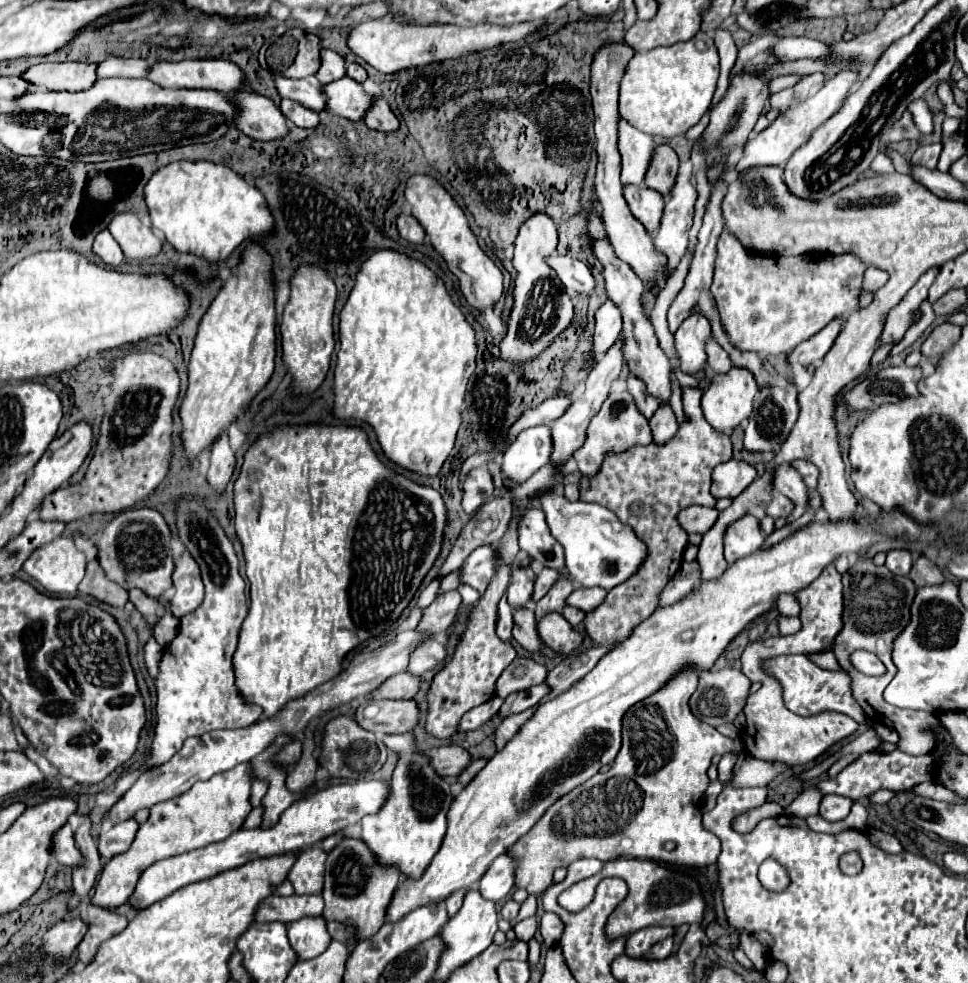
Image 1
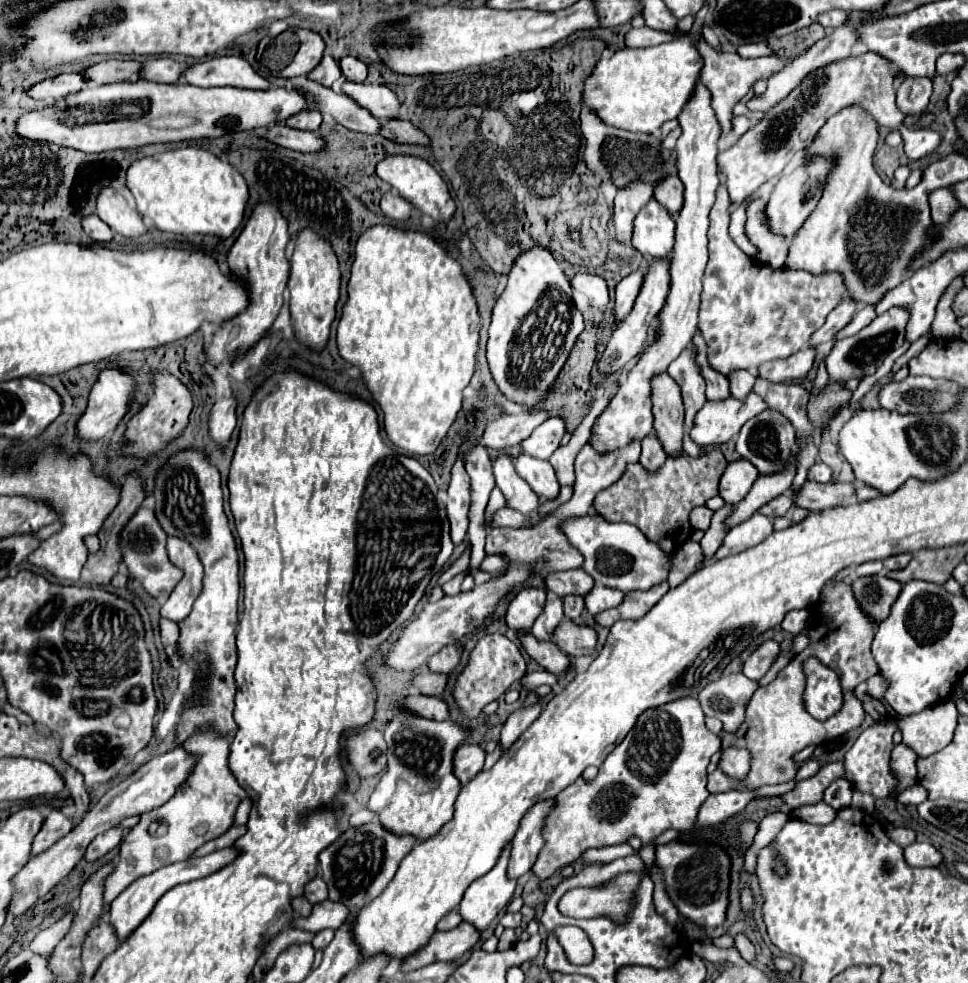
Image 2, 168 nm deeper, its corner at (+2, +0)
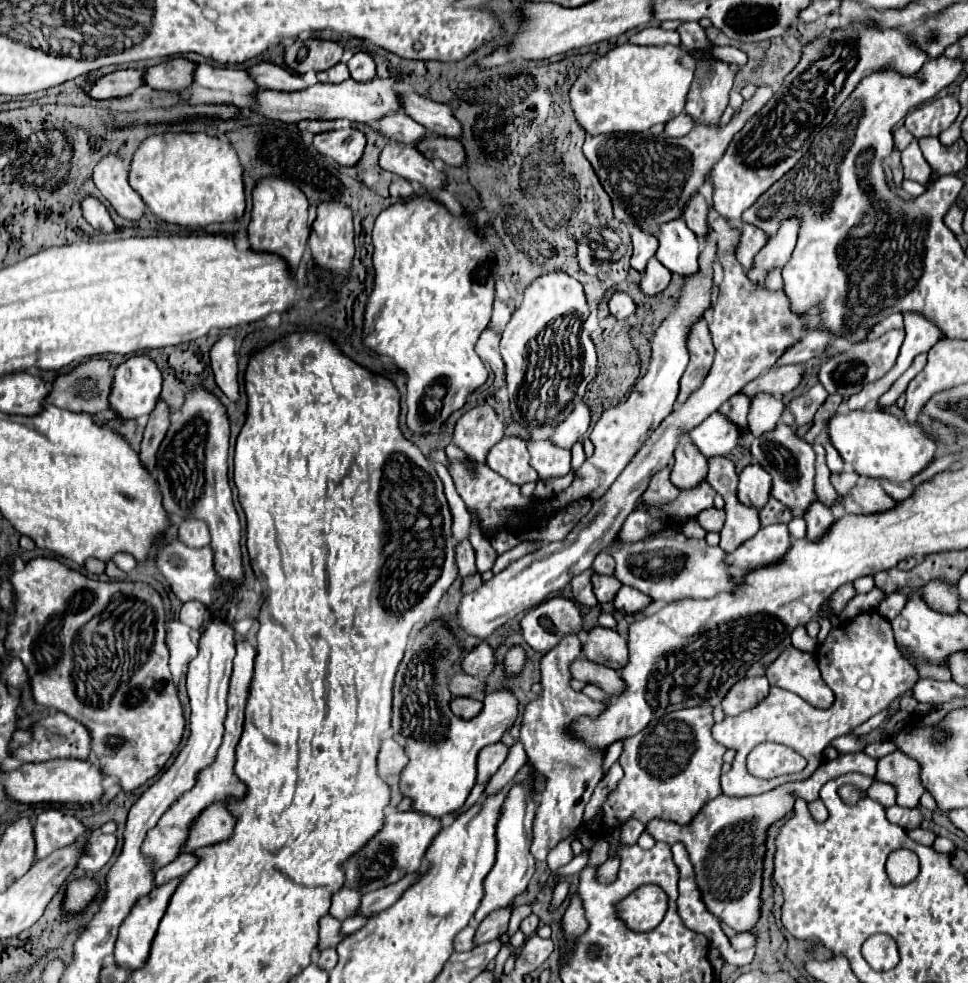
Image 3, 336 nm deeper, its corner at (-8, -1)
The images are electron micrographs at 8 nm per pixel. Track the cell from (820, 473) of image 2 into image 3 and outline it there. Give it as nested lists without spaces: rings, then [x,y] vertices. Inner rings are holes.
[[[840,472],[840,474],[832,474],[832,486],[836,488],[836,492],[840,496],[846,496],[858,482],[858,474],[856,472]]]

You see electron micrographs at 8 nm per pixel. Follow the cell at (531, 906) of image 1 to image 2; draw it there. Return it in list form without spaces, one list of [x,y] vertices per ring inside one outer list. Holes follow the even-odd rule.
[[[505,928],[501,936],[499,937],[498,942],[498,951],[505,951],[506,949],[511,948],[518,940],[518,937],[514,929]]]

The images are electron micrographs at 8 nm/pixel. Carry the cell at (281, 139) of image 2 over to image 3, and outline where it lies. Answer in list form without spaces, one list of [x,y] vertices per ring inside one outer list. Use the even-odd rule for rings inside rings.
[[[342,128],[342,130],[330,130],[314,136],[314,146],[322,156],[328,156],[336,160],[340,166],[354,166],[364,154],[366,136],[356,128]],[[346,138],[352,138],[346,142]]]

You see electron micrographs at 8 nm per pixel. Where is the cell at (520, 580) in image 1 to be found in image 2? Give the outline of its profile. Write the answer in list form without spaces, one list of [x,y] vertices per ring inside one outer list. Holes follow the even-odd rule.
[[[540,587],[520,589],[508,605],[506,623],[514,631],[530,631],[536,615],[540,615],[546,603],[546,591]]]

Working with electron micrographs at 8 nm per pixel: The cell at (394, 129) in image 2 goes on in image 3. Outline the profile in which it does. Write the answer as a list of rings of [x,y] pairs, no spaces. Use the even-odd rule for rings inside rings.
[[[428,136],[426,140],[422,140],[422,144],[416,144],[418,150],[430,158],[436,160],[440,158],[444,164],[448,166],[464,166],[466,164],[466,152],[464,146],[460,144],[460,140],[452,140],[452,138],[444,138],[444,136]]]

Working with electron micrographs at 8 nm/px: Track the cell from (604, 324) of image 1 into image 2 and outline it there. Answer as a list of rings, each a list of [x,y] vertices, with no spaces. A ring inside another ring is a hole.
[[[634,271],[630,273],[628,277],[624,277],[618,285],[616,285],[616,301],[614,301],[614,315],[616,315],[616,321],[622,321],[632,305],[634,305],[634,299],[640,291],[640,285],[642,285],[642,273],[640,271]]]

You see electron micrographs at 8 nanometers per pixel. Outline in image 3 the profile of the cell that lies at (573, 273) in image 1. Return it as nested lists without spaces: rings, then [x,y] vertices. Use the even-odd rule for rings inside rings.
[[[626,292],[612,294],[608,306],[610,306],[610,312],[612,312],[612,316],[616,320],[626,320],[628,316],[632,316],[636,312],[636,304],[634,304],[634,300]]]

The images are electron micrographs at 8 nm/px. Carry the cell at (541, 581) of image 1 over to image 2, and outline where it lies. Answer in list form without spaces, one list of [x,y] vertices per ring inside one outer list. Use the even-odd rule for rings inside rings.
[[[570,569],[570,571],[558,571],[558,573],[550,573],[546,577],[546,591],[550,595],[558,595],[558,597],[564,597],[564,595],[586,595],[592,585],[594,585],[594,579],[584,573],[582,569]]]

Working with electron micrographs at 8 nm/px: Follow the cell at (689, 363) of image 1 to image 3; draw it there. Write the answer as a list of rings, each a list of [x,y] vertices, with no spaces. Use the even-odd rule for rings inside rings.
[[[736,394],[734,398],[726,400],[720,408],[720,414],[724,414],[730,422],[734,422],[738,428],[740,428],[740,436],[744,440],[744,448],[748,448],[748,422],[746,422],[746,416],[748,416],[748,410],[750,410],[750,400],[746,400],[746,396],[742,394]]]

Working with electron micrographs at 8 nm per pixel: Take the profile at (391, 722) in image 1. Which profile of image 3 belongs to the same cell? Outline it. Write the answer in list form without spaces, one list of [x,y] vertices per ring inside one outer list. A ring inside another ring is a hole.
[[[454,698],[452,702],[450,702],[450,708],[452,708],[452,712],[456,714],[456,716],[460,716],[460,718],[474,718],[474,716],[478,716],[480,714],[480,710],[482,710],[482,702],[480,700],[476,700],[476,698]]]

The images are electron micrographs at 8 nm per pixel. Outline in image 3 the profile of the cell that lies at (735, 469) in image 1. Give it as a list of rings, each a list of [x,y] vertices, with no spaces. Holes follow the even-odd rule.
[[[748,464],[740,474],[738,498],[746,506],[762,508],[770,500],[770,488],[772,488],[770,474],[758,464]]]

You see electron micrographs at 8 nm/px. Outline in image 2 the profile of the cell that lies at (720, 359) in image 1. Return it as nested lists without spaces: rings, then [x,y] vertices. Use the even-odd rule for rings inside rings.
[[[734,369],[734,371],[730,371],[728,381],[730,381],[730,393],[736,399],[744,399],[744,395],[748,395],[748,391],[752,391],[754,375],[744,369]]]

